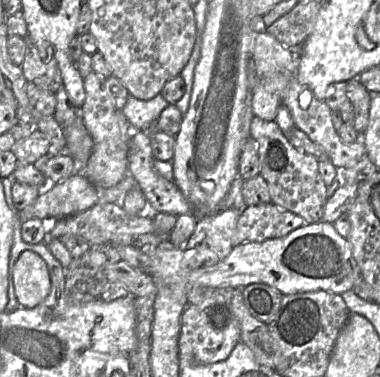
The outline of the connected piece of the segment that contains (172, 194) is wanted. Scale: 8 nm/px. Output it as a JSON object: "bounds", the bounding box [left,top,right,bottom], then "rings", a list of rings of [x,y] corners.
{"bounds":[128,129,192,216],"rings":[[[132,129],[132,139],[128,151],[130,173],[137,180],[149,206],[156,213],[175,216],[191,213],[192,206],[176,184],[155,171],[150,134],[147,131]]]}

